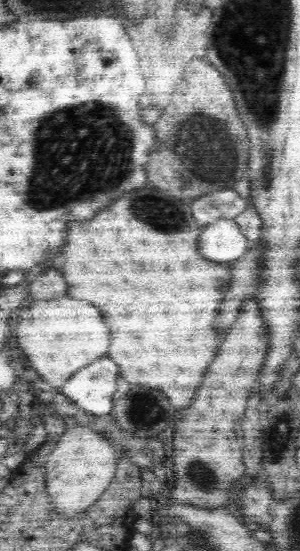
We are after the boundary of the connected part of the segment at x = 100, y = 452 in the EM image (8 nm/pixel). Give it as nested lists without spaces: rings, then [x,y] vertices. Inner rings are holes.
[[[79,425],[77,429],[65,431],[54,445],[53,451],[45,458],[44,490],[58,515],[73,517],[89,509],[118,476],[119,458],[113,443],[109,442],[111,440],[105,436]]]

